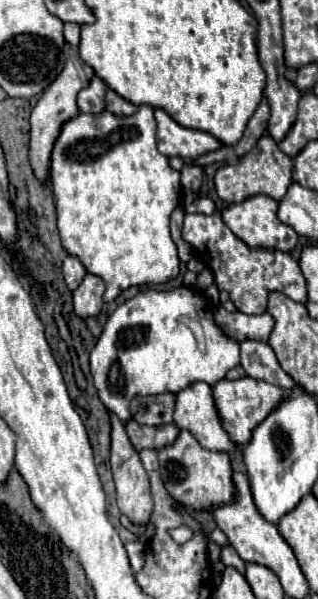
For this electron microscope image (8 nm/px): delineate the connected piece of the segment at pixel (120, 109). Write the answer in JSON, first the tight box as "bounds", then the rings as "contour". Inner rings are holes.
{"bounds":[106,89,138,117],"contour":[[[108,89],[108,91],[106,91],[106,109],[112,111],[112,113],[116,113],[118,117],[122,117],[122,115],[132,115],[132,113],[136,113],[138,107],[132,105],[130,101],[126,101],[124,97],[120,97],[116,91]]]}

